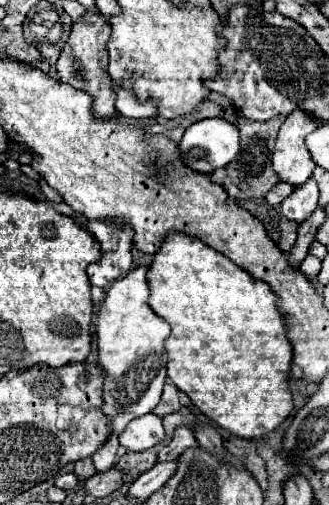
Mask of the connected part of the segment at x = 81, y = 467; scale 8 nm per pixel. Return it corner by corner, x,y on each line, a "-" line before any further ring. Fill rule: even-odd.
79,459
79,461
75,463
75,475
77,475
81,481
89,479
91,475
95,475
95,467
93,467
91,459

